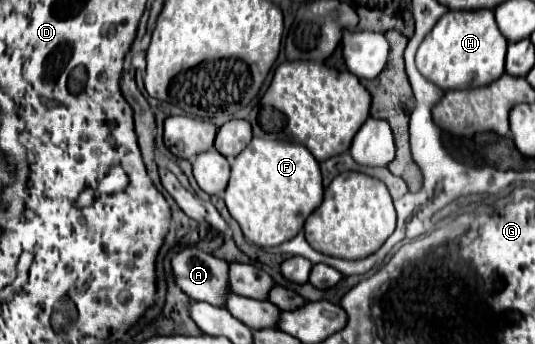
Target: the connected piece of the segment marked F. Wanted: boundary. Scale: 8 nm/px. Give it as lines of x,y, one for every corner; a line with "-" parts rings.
252,137
248,147
234,157
224,201
250,243
274,247
292,239
304,227
306,217
320,205
322,191
318,161
304,145

